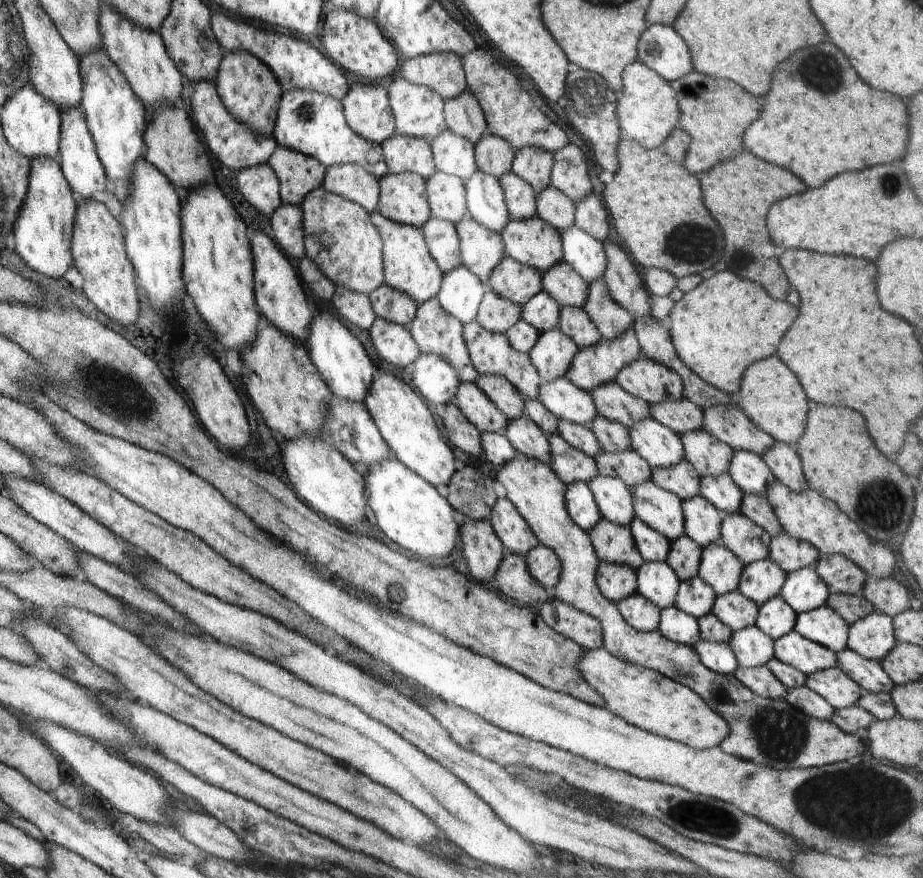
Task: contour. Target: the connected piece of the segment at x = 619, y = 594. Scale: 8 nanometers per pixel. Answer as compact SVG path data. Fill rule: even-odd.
M599 560L596 584L609 601L619 603L619 600L637 592L637 571L625 564Z

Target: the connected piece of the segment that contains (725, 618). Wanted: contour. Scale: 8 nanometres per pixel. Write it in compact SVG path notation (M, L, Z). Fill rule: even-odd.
M736 589L718 595L711 611L722 624L726 624L734 632L755 624L759 606Z

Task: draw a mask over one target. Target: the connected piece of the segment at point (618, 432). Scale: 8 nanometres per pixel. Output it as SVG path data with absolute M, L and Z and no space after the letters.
M596 415L590 429L597 438L602 451L615 453L630 447L628 431L623 424Z

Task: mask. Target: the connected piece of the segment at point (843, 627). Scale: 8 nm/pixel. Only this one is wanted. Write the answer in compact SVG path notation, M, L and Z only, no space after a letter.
M827 604L797 615L794 630L835 653L847 647L849 624Z

